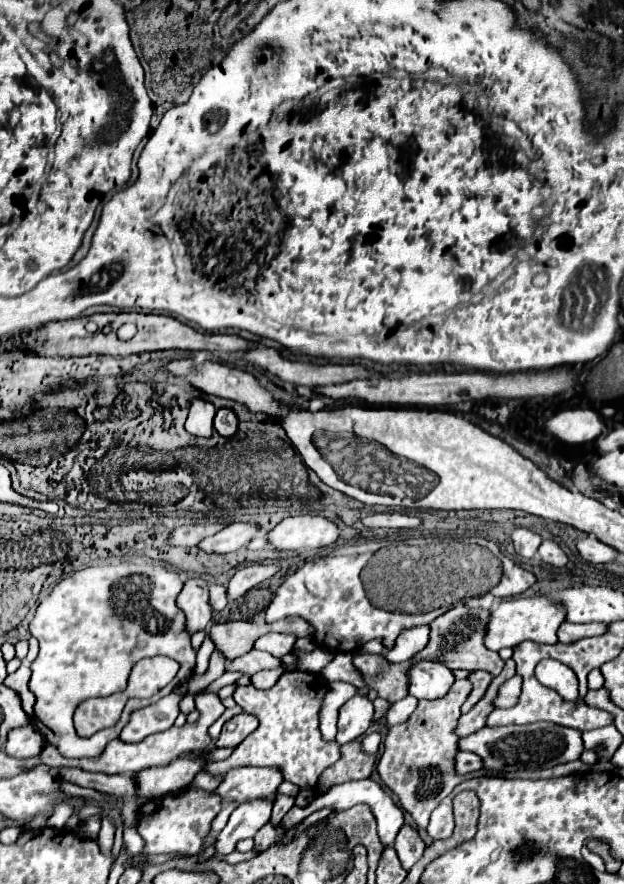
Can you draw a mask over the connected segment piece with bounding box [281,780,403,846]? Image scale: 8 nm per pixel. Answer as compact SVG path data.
M357 780L357 782L345 782L345 784L339 784L339 786L333 786L327 794L321 794L321 796L313 798L313 800L309 802L309 806L305 806L305 808L293 806L293 808L283 816L281 826L283 826L283 828L293 828L293 826L301 824L309 814L313 814L313 812L317 812L317 810L323 810L323 808L331 808L333 812L339 812L339 810L347 810L357 804L367 804L367 806L371 806L371 812L373 812L373 816L377 818L379 838L381 838L381 842L383 842L385 846L391 846L393 840L395 840L395 836L397 836L397 832L399 832L401 826L403 826L403 812L401 812L401 808L391 800L391 796L389 796L377 782L373 782L373 780Z

